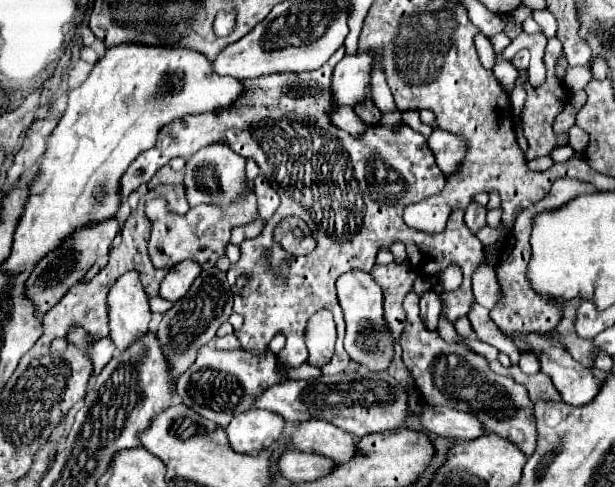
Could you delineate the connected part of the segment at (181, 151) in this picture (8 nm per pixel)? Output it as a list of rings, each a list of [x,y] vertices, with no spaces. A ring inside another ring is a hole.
[[[342,45],[326,65],[306,73],[272,73],[256,77],[254,81],[242,81],[244,91],[230,107],[186,115],[164,125],[158,133],[156,145],[140,153],[122,177],[122,195],[126,199],[128,193],[138,185],[148,183],[172,157],[190,157],[198,149],[216,141],[228,141],[242,157],[254,157],[282,203],[264,225],[262,233],[240,245],[240,261],[228,271],[230,285],[234,285],[240,275],[250,275],[242,297],[234,297],[234,311],[244,315],[244,325],[234,331],[234,335],[244,349],[264,353],[270,339],[278,331],[284,331],[286,347],[278,353],[278,361],[286,361],[286,365],[302,365],[308,355],[304,345],[306,323],[318,309],[330,309],[338,327],[338,341],[332,361],[322,367],[324,375],[342,373],[350,363],[350,355],[342,345],[346,325],[334,287],[342,273],[352,269],[370,271],[378,249],[390,247],[394,241],[402,241],[410,257],[416,251],[424,255],[426,263],[422,271],[426,275],[440,273],[450,263],[456,263],[462,267],[464,283],[452,293],[442,293],[446,317],[456,321],[458,317],[468,315],[474,303],[470,277],[485,259],[484,245],[466,229],[466,223],[462,221],[464,211],[460,209],[452,211],[446,229],[438,235],[416,231],[404,223],[402,211],[406,205],[420,201],[420,197],[440,193],[446,185],[446,177],[438,169],[422,133],[414,131],[406,123],[398,127],[368,125],[364,135],[356,139],[330,121],[332,111],[338,107],[330,89],[332,71],[344,53],[346,47]],[[308,213],[310,229],[314,231],[318,247],[306,257],[284,253],[272,237],[276,223],[288,215],[298,215],[308,223]]]

